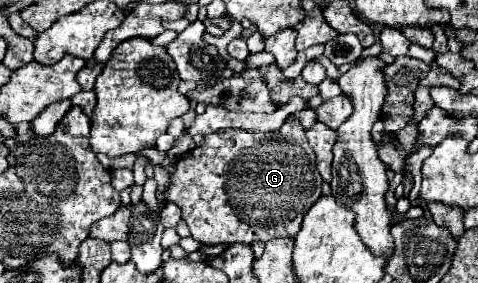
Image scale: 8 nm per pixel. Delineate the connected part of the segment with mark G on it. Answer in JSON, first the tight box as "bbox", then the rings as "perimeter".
{"bbox":[166,115,322,245],"perimeter":[[[290,115],[280,129],[270,133],[226,129],[206,136],[202,145],[176,161],[176,169],[170,177],[172,185],[166,191],[166,201],[172,201],[182,209],[182,219],[188,223],[192,237],[204,245],[250,245],[254,241],[266,243],[274,237],[294,239],[302,217],[322,195],[322,177],[316,169],[316,155],[306,141],[298,115]]]}

